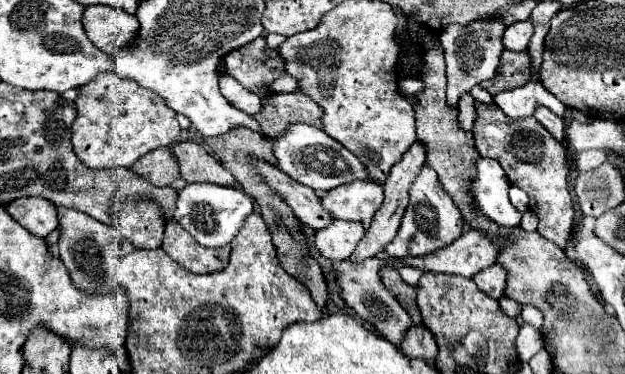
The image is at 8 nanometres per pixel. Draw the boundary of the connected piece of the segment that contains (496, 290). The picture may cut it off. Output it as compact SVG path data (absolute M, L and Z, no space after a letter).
M492 265L486 271L480 271L472 277L472 281L476 283L476 287L480 287L480 291L484 291L486 295L490 295L492 299L500 299L504 295L504 287L506 287L506 273L502 267Z

